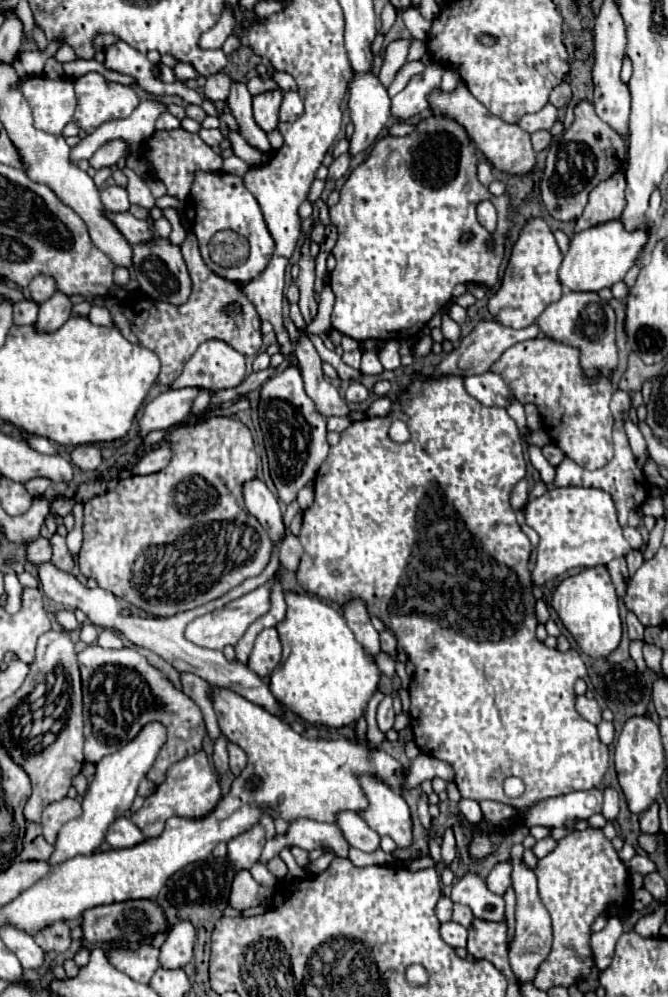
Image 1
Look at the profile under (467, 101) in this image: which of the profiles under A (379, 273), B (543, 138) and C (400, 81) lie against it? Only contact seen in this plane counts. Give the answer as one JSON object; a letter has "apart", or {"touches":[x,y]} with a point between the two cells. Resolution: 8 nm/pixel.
{"A":{"touches":[462,126]},"B":{"touches":[532,145]},"C":"apart"}

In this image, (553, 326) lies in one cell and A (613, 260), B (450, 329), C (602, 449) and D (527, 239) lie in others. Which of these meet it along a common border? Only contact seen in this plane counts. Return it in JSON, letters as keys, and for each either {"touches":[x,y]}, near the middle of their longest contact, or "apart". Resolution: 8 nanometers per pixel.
{"A":{"touches":[581,290]},"B":"apart","C":{"touches":[579,356]},"D":{"touches":[549,304]}}

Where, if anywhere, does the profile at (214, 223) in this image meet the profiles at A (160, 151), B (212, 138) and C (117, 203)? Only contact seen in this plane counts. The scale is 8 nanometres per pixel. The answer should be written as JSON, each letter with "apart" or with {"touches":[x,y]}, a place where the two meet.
{"A":{"touches":[193,179]},"B":"apart","C":"apart"}

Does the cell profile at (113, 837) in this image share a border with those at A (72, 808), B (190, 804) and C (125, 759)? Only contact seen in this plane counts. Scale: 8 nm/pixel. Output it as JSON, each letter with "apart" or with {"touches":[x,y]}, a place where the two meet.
{"A":"apart","B":{"touches":[138,827]},"C":{"touches":[110,825]}}

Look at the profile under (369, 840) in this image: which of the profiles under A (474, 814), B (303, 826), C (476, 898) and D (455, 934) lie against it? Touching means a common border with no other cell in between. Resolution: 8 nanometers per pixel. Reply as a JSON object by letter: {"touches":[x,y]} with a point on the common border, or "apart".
{"A":"apart","B":{"touches":[343,834]},"C":"apart","D":"apart"}

